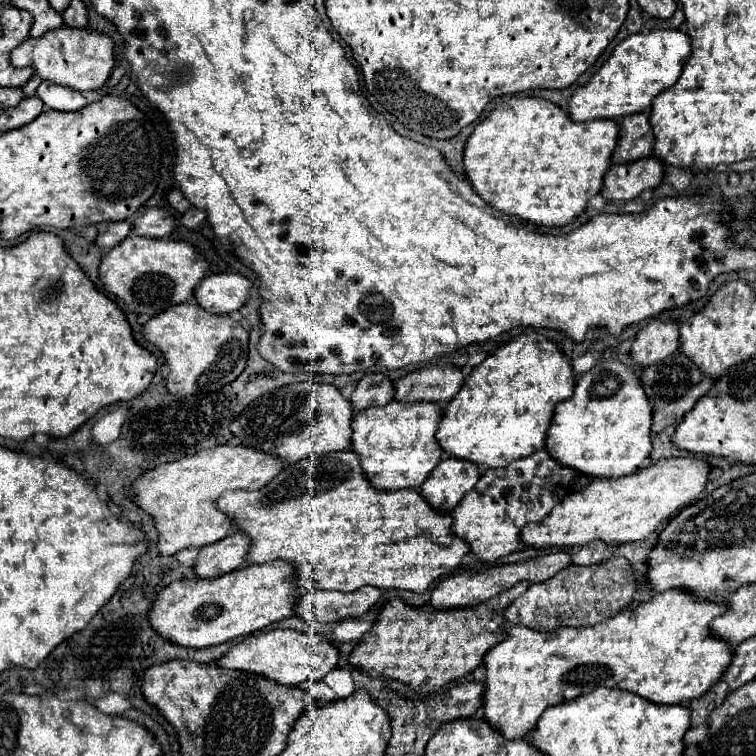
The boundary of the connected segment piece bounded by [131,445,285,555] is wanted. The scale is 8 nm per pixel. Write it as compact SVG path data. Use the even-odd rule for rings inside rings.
M221 445L147 471L133 483L131 495L141 509L155 517L159 529L159 553L175 555L181 549L193 545L203 547L231 535L237 529L237 523L219 511L217 499L221 493L229 489L261 489L283 467L285 461L281 461L277 455L269 455L245 445Z

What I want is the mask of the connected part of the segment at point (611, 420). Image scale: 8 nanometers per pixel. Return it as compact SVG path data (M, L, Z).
M607 359L595 365L591 371L585 371L577 381L573 397L557 405L555 417L547 431L547 449L555 459L561 461L561 465L579 469L585 475L621 477L635 473L641 465L649 461L653 449L651 425L653 425L653 407L649 397L645 395L645 387L639 373L617 359Z

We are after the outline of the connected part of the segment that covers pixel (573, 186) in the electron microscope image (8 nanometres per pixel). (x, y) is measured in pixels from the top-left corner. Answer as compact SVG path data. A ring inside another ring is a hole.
M511 97L499 103L467 139L463 165L479 197L493 209L517 215L541 227L569 225L587 209L591 197L601 193L603 175L611 167L611 155L619 141L619 123L615 119L595 119L577 123L559 105L537 97Z

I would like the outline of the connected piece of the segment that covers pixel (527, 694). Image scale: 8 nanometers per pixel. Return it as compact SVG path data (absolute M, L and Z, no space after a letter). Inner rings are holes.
M673 587L671 591L655 595L653 599L639 603L637 607L629 607L591 627L559 627L557 631L541 633L529 631L525 625L511 625L509 637L489 649L483 659L487 667L483 697L485 719L489 719L489 723L493 723L507 739L517 739L535 729L547 707L575 699L597 687L633 691L659 705L689 703L691 699L705 695L731 665L735 655L733 647L725 639L715 637L709 629L711 621L727 609L729 605L723 601L703 601L691 591Z

